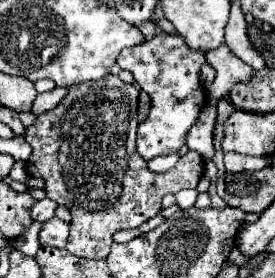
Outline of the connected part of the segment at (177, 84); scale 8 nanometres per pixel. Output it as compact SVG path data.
M156 35L144 45L124 49L118 57L118 65L130 71L136 83L152 99L150 113L138 127L136 147L142 159L150 161L160 155L172 155L184 145L184 137L190 125L196 121L204 107L204 87L200 85L200 67L206 63L206 53L200 49L188 49L180 35Z

